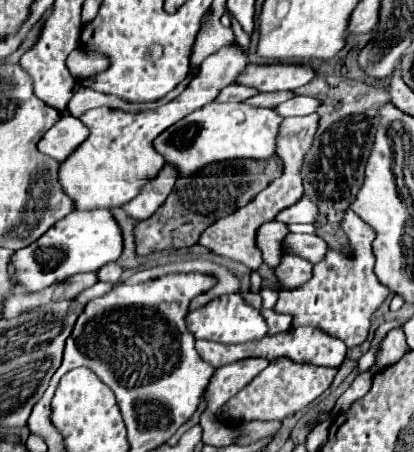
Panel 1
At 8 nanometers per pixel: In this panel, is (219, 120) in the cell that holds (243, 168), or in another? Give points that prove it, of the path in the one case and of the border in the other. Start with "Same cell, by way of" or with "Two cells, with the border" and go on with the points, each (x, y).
Two cells, with the border (177, 176), (189, 176), (189, 174), (197, 173), (210, 163), (241, 158), (264, 160), (269, 159), (275, 154)

